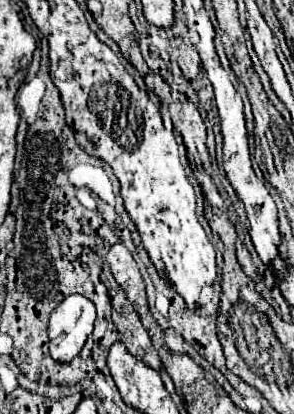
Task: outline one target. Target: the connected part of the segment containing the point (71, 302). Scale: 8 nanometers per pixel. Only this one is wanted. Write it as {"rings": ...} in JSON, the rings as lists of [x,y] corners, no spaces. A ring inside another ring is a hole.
{"rings":[[[82,294],[64,298],[50,316],[50,356],[58,362],[72,360],[94,330],[96,308],[94,302]]]}

